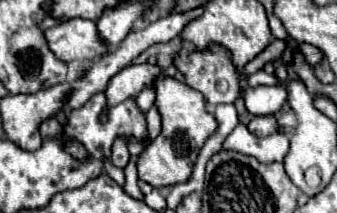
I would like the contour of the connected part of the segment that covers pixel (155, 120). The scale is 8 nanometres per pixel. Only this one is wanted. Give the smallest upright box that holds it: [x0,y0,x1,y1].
[147,106,161,138]

